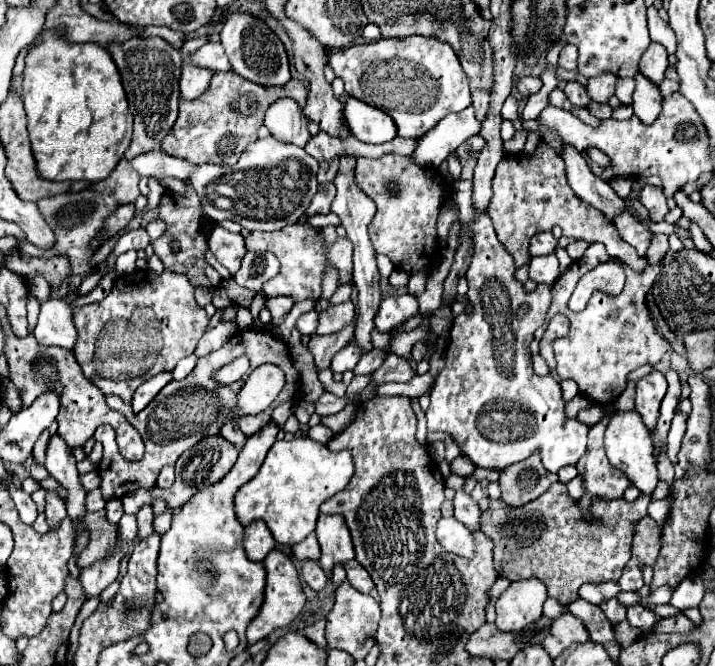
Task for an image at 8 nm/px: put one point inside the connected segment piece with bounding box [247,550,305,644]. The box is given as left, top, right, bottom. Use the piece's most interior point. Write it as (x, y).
(284, 598)

